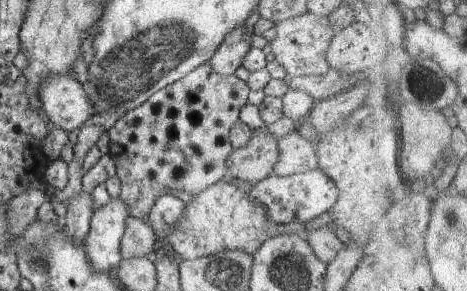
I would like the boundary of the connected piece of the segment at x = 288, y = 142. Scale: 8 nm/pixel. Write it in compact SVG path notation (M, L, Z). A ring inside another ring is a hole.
M297 129L278 139L279 158L273 166L275 175L284 177L318 168L317 150L311 148L307 139Z

